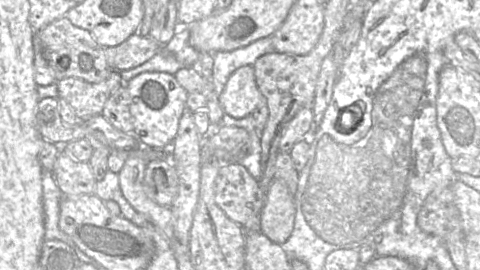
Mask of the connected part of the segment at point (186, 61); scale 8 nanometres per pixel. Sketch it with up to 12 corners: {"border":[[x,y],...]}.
{"border":[[190,28],[147,62],[125,71],[127,82],[143,72],[175,75],[193,67],[200,52],[189,44]]}

